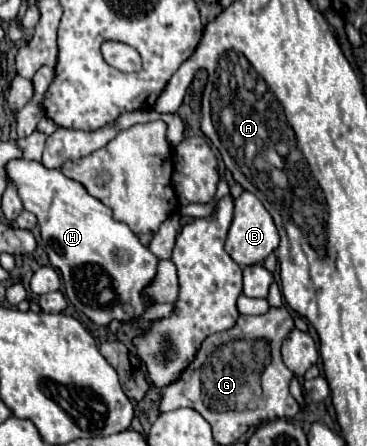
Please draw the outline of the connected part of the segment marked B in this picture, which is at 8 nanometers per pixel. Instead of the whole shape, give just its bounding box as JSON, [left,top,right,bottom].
[226,191,278,265]

